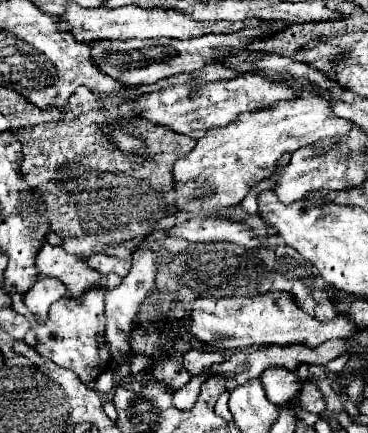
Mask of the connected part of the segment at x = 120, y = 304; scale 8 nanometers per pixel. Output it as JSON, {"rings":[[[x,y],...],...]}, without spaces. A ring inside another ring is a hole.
{"rings":[[[141,246],[133,252],[133,260],[131,260],[131,270],[129,274],[123,278],[121,286],[117,286],[115,290],[107,290],[105,294],[105,316],[107,316],[107,344],[111,350],[111,364],[113,368],[117,366],[117,358],[125,356],[129,352],[127,346],[127,334],[131,332],[133,326],[133,318],[137,314],[139,304],[147,298],[147,294],[151,292],[153,284],[155,284],[155,272],[157,272],[157,264],[159,264],[161,256],[157,252],[153,252],[149,246]]]}

